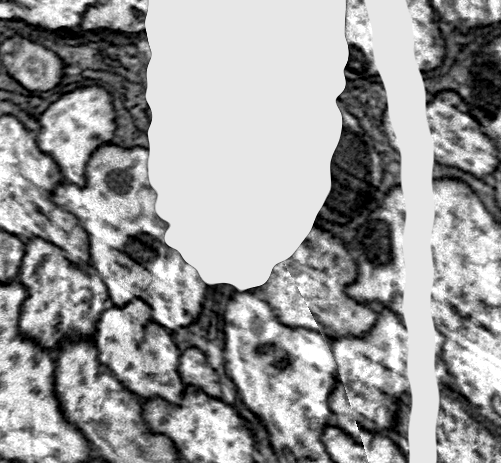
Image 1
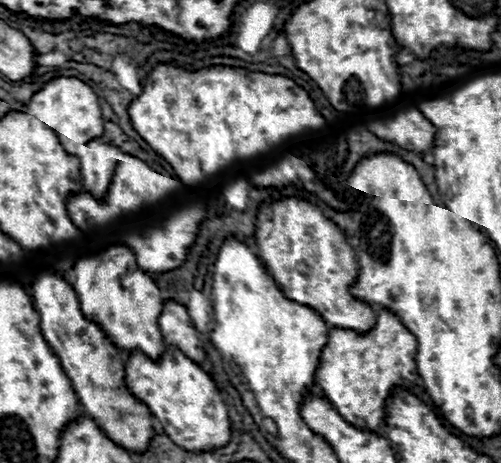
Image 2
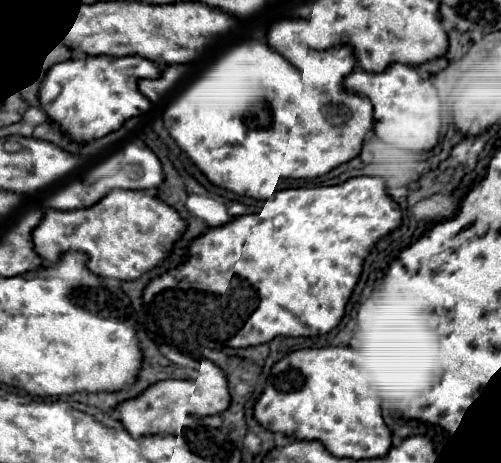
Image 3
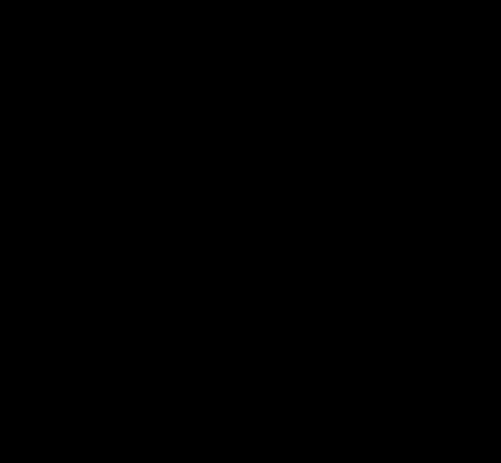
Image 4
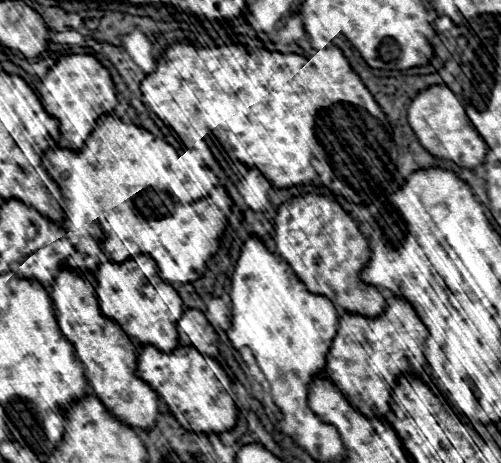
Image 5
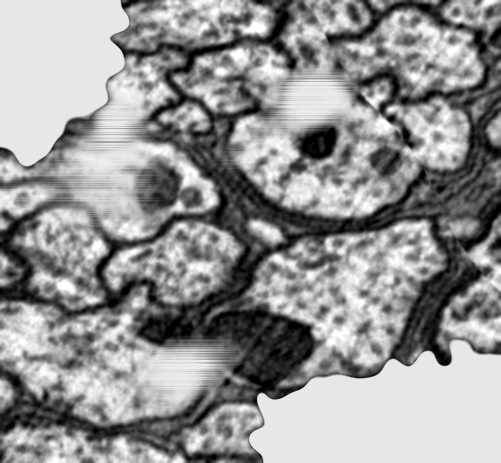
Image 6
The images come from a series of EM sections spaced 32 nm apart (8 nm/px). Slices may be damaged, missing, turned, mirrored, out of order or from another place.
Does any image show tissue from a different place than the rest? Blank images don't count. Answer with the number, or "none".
none

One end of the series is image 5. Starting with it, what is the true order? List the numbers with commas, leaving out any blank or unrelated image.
5, 2, 1, 6, 3

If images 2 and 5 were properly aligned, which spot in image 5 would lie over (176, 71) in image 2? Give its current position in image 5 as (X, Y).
(192, 53)

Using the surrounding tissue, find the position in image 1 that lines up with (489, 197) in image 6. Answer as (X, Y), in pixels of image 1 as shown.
(112, 50)

